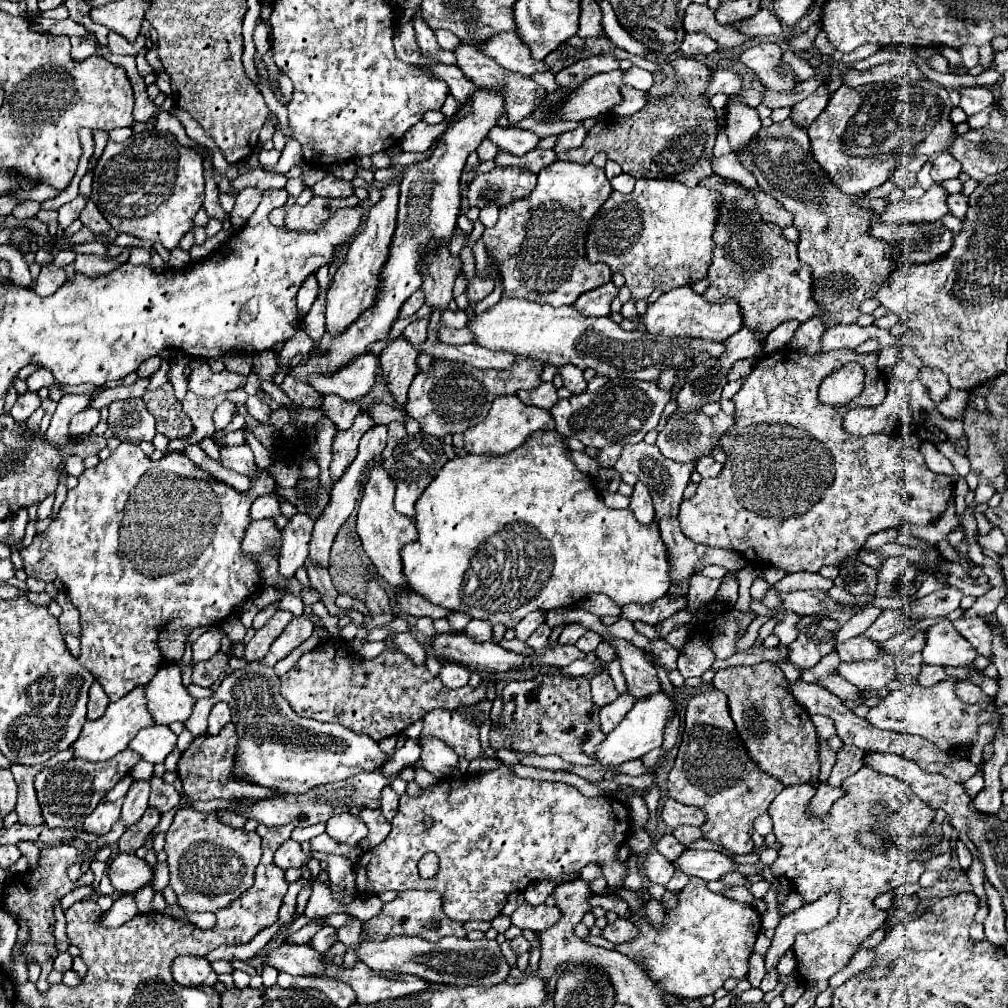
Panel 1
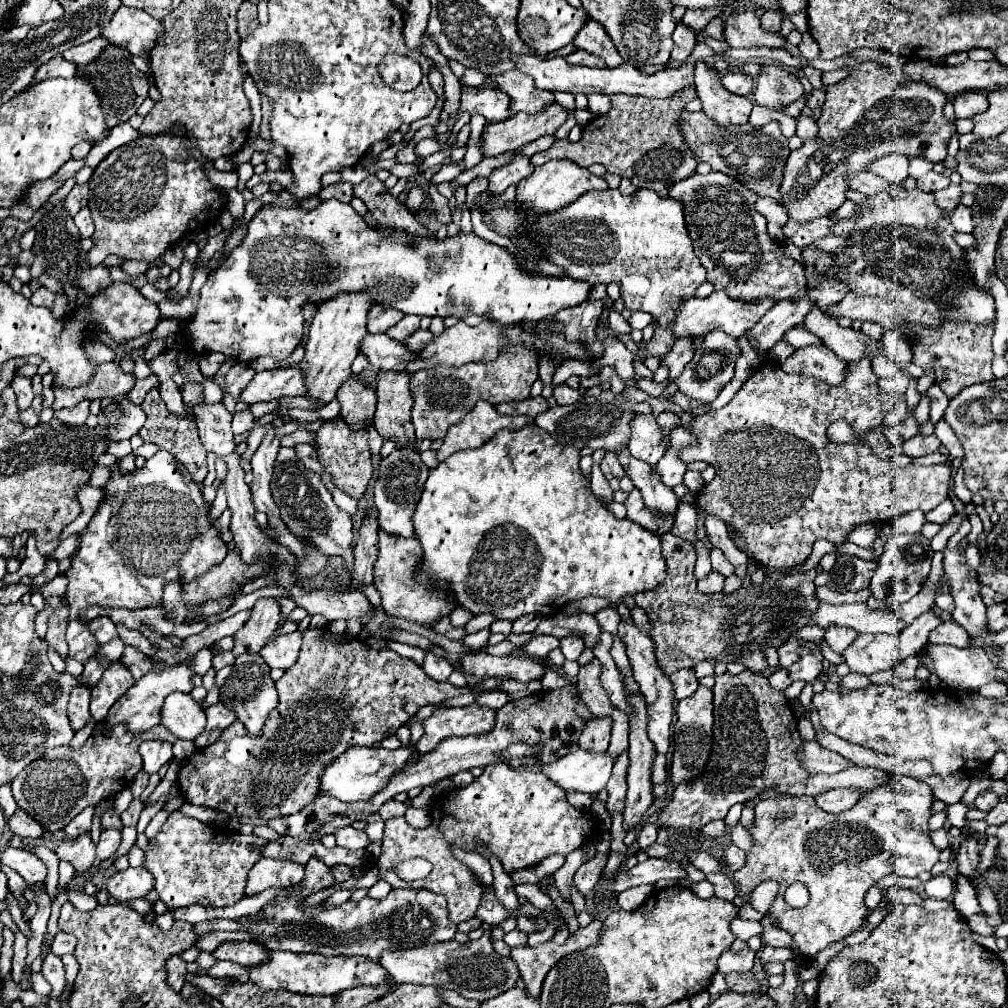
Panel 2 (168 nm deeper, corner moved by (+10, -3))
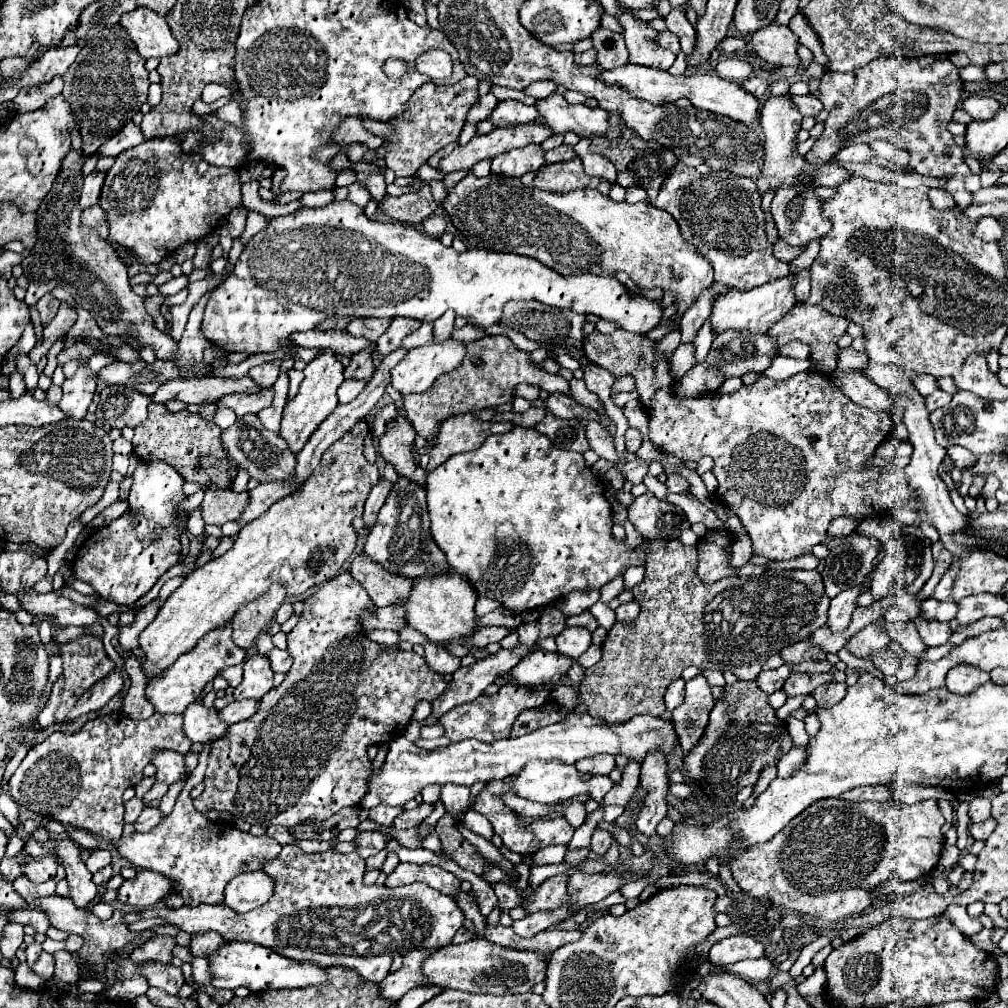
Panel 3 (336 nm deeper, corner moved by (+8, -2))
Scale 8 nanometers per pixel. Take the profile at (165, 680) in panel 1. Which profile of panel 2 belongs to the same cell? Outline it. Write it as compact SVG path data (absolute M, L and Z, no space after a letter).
M173 692L163 702L161 724L177 738L195 740L205 728L205 712L189 694Z

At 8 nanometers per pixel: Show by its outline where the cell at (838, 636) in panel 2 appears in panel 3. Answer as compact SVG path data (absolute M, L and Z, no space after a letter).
M861 585L857 587L849 587L845 591L841 591L837 597L831 599L831 607L827 611L827 623L831 627L831 631L843 631L849 621L851 621L851 613L857 607L857 597L863 591Z

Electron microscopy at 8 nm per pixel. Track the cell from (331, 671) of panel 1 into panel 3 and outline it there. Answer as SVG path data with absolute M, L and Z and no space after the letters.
M349 571L339 573L337 577L329 579L325 585L321 585L307 601L303 607L303 613L299 617L299 623L295 625L295 629L287 635L287 651L293 657L293 665L291 671L285 675L283 683L275 689L271 689L263 699L261 699L261 707L259 711L245 721L239 721L235 725L229 727L229 735L225 739L219 739L211 745L209 751L209 761L207 761L207 771L205 771L205 791L195 799L195 809L205 813L211 809L217 811L229 811L231 815L251 823L251 825L263 825L263 827L271 827L271 825L281 825L287 829L293 829L297 825L313 825L313 823L321 823L325 819L329 819L333 813L337 813L343 807L355 807L359 805L361 797L367 791L367 781L371 775L371 759L367 757L367 747L369 745L383 745L383 743L391 743L391 739L395 741L397 737L401 737L413 717L413 709L421 699L433 701L441 695L441 691L445 691L447 683L443 681L443 675L437 675L437 671L431 671L429 665L425 663L423 657L419 657L415 651L403 651L403 649L395 649L395 647L387 647L387 645L379 645L373 643L371 639L367 639L365 631L359 627L359 617L369 611L377 611L377 607L373 605L373 601L369 599L369 595L363 591L363 587L359 585L357 579L353 579L349 575Z

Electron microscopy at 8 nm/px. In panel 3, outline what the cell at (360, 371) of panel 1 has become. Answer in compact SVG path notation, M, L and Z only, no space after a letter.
M267 387L265 391L257 393L257 395L247 395L247 393L241 393L241 395L225 395L221 401L217 401L217 409L231 409L237 417L243 417L243 415L249 415L249 413L259 413L261 409L269 407L273 401L273 389Z

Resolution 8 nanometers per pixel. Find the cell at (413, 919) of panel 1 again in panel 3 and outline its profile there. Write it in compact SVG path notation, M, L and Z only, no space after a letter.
M291 843L281 849L281 853L275 859L269 859L265 867L261 869L273 879L273 895L271 899L249 911L249 913L237 913L223 905L199 905L199 907L179 907L169 909L165 905L149 907L139 911L143 919L163 919L165 925L175 925L185 933L201 933L201 931L215 931L225 941L251 941L263 947L269 947L271 951L277 951L277 955L285 955L287 959L299 959L323 963L323 967L329 965L343 965L349 969L355 969L365 981L381 983L385 975L389 973L391 961L397 955L405 955L413 949L433 949L433 947L445 947L451 943L457 929L463 925L463 911L457 907L455 899L449 899L447 895L441 895L439 891L433 891L433 887L425 883L411 883L403 887L389 889L385 885L365 885L365 859L353 853L337 853L337 851L325 851L325 853L305 853L299 845Z

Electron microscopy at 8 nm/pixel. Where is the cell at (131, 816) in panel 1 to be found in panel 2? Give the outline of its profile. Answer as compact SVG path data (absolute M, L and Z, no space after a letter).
M109 828L109 830L103 830L101 832L101 838L97 842L97 860L105 860L109 858L121 844L121 832L115 830L115 828Z

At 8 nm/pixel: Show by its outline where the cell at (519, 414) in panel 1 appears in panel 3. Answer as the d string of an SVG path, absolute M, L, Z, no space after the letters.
M471 413L467 415L457 415L447 419L441 425L441 431L435 439L435 445L429 451L429 463L427 471L433 471L441 463L445 463L451 455L473 451L481 447L481 443L493 435L493 433L507 433L513 425L501 421L501 423L491 423L491 421L479 421Z

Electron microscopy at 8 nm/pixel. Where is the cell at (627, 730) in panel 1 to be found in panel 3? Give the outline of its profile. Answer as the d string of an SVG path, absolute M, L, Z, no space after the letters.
M533 759L529 761L517 775L513 775L513 793L537 801L537 803L557 803L557 801L567 801L575 795L589 793L597 803L603 803L605 793L613 787L609 777L603 775L593 775L591 779L581 779L581 773L575 769L575 765L565 765L561 761L539 761Z

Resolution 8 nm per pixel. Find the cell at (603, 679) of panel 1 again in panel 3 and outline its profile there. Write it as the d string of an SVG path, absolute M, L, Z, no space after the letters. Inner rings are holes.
M679 539L675 541L649 541L647 543L647 557L645 557L645 577L641 583L637 583L633 589L633 597L635 601L641 605L641 611L637 615L637 619L627 625L627 623L615 623L611 627L611 631L607 633L607 639L603 641L601 649L603 649L603 657L597 665L589 667L585 671L585 681L583 685L579 687L579 699L583 699L583 703L587 705L587 713L593 715L593 717L599 717L603 719L605 723L613 725L613 723L625 723L629 721L633 715L641 715L641 713L647 713L647 715L653 715L653 717L661 717L665 713L665 703L663 703L663 695L669 687L669 683L673 683L675 679L681 677L681 671L689 665L695 665L697 669L705 671L705 669L711 669L711 671L721 671L721 673L727 673L731 671L737 679L743 679L743 681L753 681L761 669L763 669L763 663L779 653L783 647L799 641L799 639L807 639L809 635L813 635L813 631L817 631L825 621L827 621L827 609L829 609L829 597L825 595L825 589L823 589L823 579L821 575L813 569L813 571L765 571L763 575L751 575L751 577L745 577L745 575L737 575L737 577L727 577L727 579L721 579L717 583L705 583L699 579L697 575L697 549L695 547L685 547ZM809 573L809 577L813 577L807 585L803 585L803 575Z

